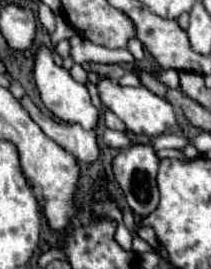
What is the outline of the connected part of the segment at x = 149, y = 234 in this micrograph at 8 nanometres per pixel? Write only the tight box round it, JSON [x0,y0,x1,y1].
[137,227,159,253]

